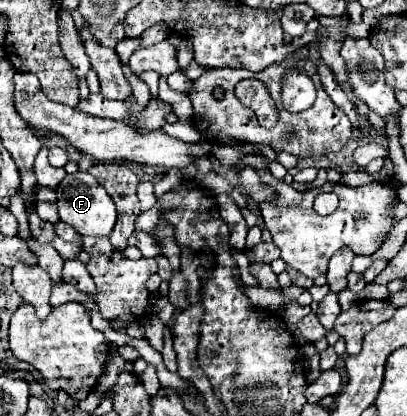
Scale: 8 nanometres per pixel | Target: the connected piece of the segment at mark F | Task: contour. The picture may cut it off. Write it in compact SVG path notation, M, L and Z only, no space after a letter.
M75 172L63 178L63 182L55 188L55 194L59 196L57 200L57 210L59 218L67 224L71 224L81 236L107 236L113 226L115 226L115 204L111 196L105 192L105 188L91 176L83 172Z

